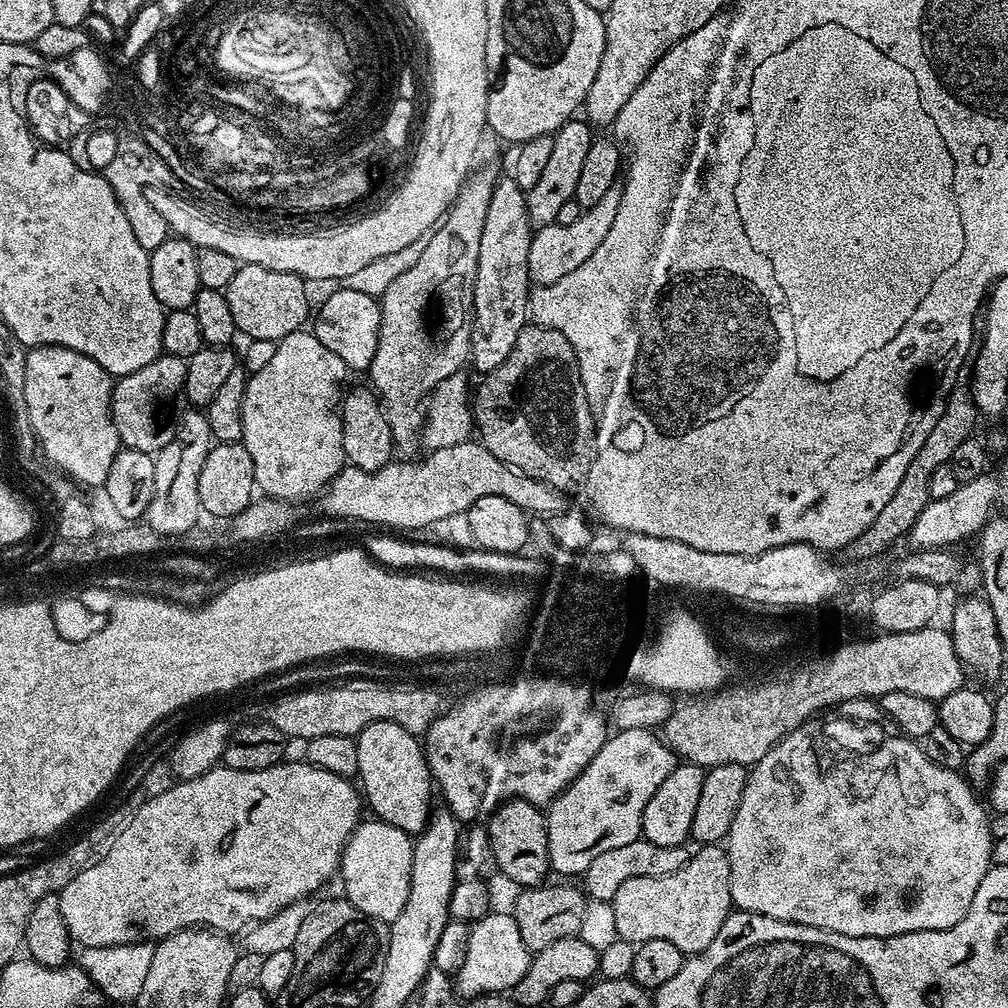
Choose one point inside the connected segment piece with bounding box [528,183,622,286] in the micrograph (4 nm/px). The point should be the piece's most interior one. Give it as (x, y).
(558, 249)

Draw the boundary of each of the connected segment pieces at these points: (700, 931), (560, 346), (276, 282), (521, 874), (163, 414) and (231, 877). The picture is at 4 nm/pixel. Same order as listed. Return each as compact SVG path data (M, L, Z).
M700 846L695 849L688 857L686 866L682 870L674 870L674 874L666 874L658 878L630 878L614 894L611 906L614 910L614 926L616 935L619 939L630 942L631 944L641 944L650 942L650 938L666 938L666 942L674 942L678 950L685 954L695 954L706 950L710 942L722 930L726 918L731 916L734 911L732 903L732 891L730 882L730 862L728 853L720 846Z
M529 323L518 334L510 358L481 380L472 405L479 443L494 458L559 492L583 489L596 457L596 417L582 386L576 355L564 335Z
M253 264L239 265L230 278L228 285L222 289L230 314L236 323L237 333L243 334L248 340L285 340L291 332L301 331L305 327L304 319L308 316L308 292L306 282L301 276L286 274L278 270L266 270L266 266L254 266Z
M506 800L491 816L486 827L490 846L494 850L499 875L520 884L521 889L535 888L550 876L550 850L548 849L548 817L537 805L525 800Z
M162 354L150 366L142 366L142 370L134 370L134 374L119 377L112 386L112 421L118 430L121 445L143 452L157 453L170 442L174 431L174 416L172 411L176 408L176 399L181 399L186 378L186 362L177 356Z
M281 762L270 766L266 770L234 770L233 768L225 768L217 766L208 772L203 772L198 778L190 778L173 783L173 788L168 788L165 792L160 792L157 796L152 796L148 801L141 803L136 809L132 820L132 828L128 828L128 832L124 832L124 836L120 836L120 840L116 840L116 848L112 848L112 856L108 856L108 860L104 860L104 864L100 864L100 868L92 868L92 872L84 872L84 876L80 876L80 880L76 880L76 884L72 884L68 888L68 892L64 892L64 901L61 902L62 916L65 918L66 926L68 927L71 939L77 945L88 947L114 947L119 944L138 944L141 942L159 942L166 939L167 936L172 936L175 932L181 932L184 928L210 928L221 934L237 934L243 933L249 926L270 918L274 914L278 914L284 908L289 908L291 904L298 904L307 901L307 896L311 892L316 892L331 876L337 875L340 858L344 854L344 847L348 845L348 839L352 836L352 831L356 829L356 825L361 823L362 815L360 816L360 804L362 808L362 796L358 791L357 785L353 783L349 777L339 776L338 774L330 774L330 770L322 770L318 766L307 762L299 762L300 764L287 764Z

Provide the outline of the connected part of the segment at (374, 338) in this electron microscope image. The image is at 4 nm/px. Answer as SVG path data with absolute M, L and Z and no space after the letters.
M343 286L337 288L337 292L330 293L320 304L320 313L316 316L314 335L318 338L318 342L322 342L322 346L326 346L326 350L331 350L334 354L338 354L338 358L342 358L345 369L360 368L360 370L367 370L372 364L374 350L378 350L380 301L377 297L361 294L358 290L350 290Z

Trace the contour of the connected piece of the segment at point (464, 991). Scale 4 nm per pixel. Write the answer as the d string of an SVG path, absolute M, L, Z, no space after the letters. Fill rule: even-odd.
M493 910L471 925L466 962L454 974L454 987L461 997L475 998L504 994L526 974L530 953L518 934L518 922L507 911Z

